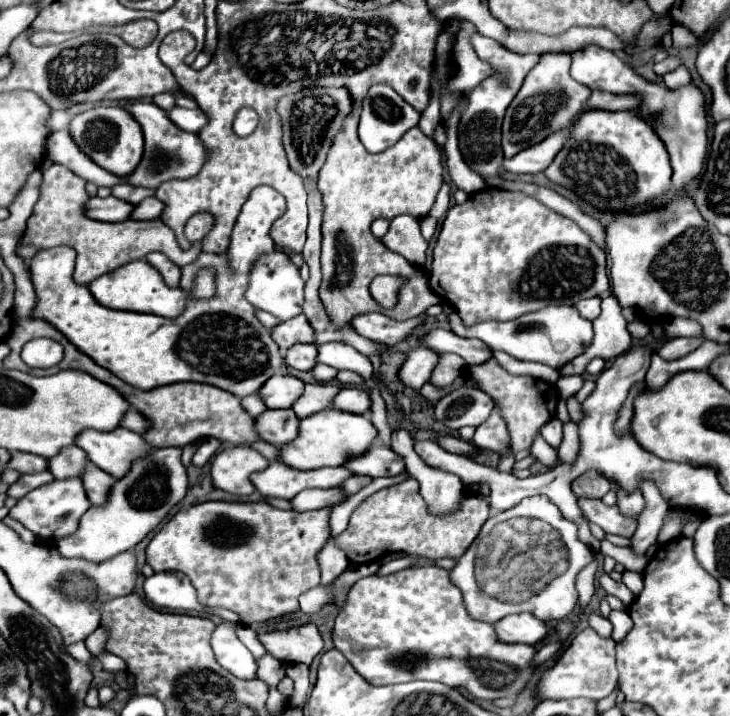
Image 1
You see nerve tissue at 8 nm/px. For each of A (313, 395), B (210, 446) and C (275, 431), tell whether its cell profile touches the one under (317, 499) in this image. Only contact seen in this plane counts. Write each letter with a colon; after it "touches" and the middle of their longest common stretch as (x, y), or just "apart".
A: apart
B: apart
C: apart

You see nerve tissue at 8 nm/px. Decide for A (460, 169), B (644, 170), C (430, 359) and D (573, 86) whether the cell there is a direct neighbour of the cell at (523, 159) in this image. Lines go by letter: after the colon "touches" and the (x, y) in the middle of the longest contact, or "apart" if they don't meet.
A: apart
B: touches (559, 148)
C: apart
D: touches (538, 142)

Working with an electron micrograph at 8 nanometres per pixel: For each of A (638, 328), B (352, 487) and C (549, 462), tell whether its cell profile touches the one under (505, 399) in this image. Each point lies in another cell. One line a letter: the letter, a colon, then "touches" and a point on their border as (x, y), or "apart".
A: apart
B: apart
C: touches (533, 441)

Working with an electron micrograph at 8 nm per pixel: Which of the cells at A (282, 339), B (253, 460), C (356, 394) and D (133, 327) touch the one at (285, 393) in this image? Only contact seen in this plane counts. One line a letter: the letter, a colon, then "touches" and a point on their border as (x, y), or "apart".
A: apart
B: apart
C: apart
D: touches (268, 379)

